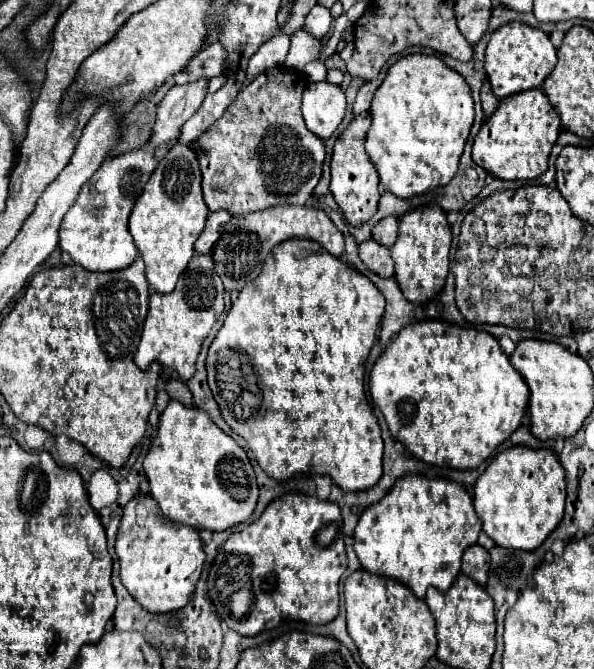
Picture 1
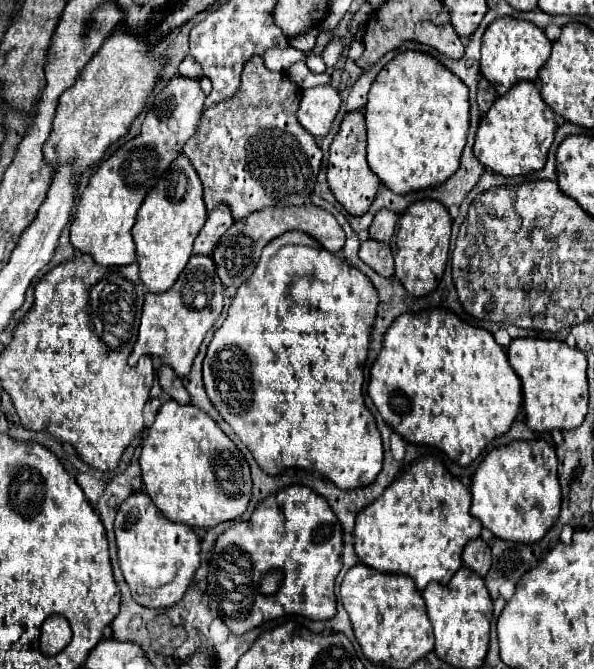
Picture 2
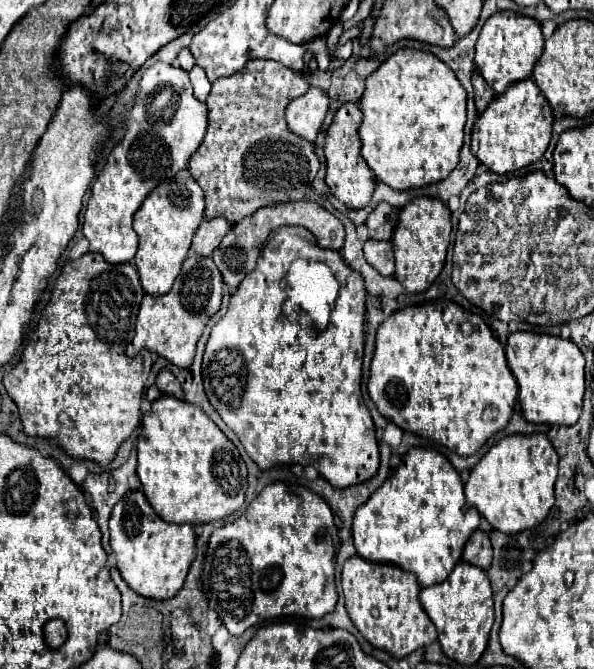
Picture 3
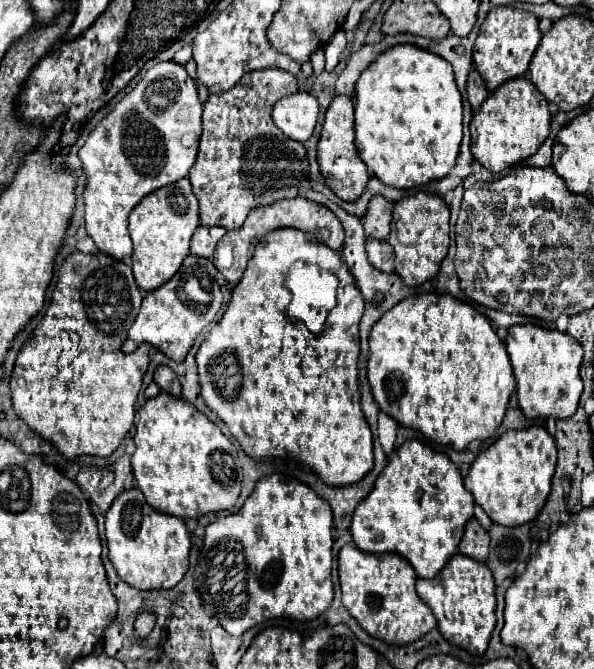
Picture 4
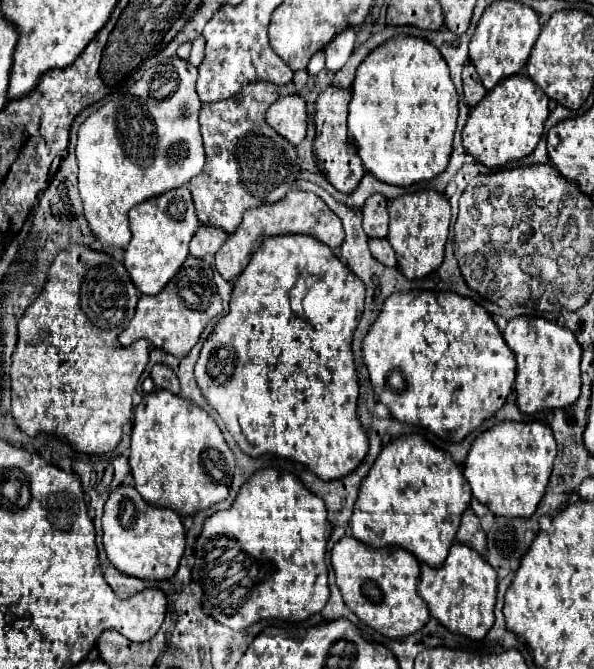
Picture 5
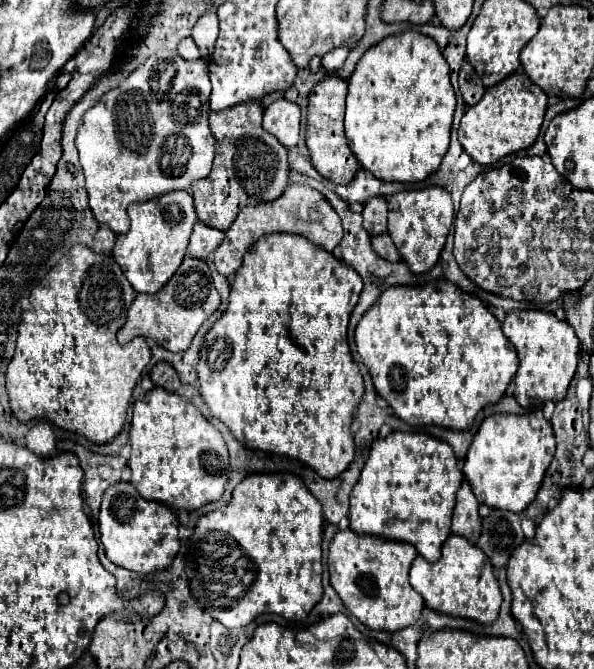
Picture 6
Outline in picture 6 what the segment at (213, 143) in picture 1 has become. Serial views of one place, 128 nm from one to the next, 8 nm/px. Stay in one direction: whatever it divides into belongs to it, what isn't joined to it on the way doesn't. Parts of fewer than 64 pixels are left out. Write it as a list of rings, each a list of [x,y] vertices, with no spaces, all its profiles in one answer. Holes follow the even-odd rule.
[[[260,102],[210,112],[210,130],[216,136],[214,166],[204,180],[192,184],[192,196],[200,222],[226,232],[244,206],[276,200],[284,192],[288,184],[288,150],[262,128]]]

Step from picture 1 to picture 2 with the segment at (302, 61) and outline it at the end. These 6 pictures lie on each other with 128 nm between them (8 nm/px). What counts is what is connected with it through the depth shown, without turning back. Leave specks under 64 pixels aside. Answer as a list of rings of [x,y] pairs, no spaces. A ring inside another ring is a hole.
[[[312,30],[312,32],[306,32],[304,36],[290,38],[290,46],[292,46],[292,48],[298,48],[298,50],[302,50],[302,52],[306,52],[306,54],[310,54],[310,50],[314,48],[316,36],[318,36],[318,32]],[[332,38],[332,40],[326,44],[324,52],[322,52],[322,60],[324,60],[324,64],[326,64],[328,68],[332,68],[332,66],[340,60],[344,48],[346,48],[346,46],[344,46],[344,42],[342,42],[340,38]]]

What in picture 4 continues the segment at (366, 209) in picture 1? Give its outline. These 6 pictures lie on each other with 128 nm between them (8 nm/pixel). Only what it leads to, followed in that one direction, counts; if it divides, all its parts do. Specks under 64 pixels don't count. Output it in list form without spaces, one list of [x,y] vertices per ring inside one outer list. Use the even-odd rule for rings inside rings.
[[[334,96],[326,110],[322,136],[318,140],[318,164],[328,188],[338,198],[352,202],[364,192],[370,174],[354,148],[354,104],[350,96]]]

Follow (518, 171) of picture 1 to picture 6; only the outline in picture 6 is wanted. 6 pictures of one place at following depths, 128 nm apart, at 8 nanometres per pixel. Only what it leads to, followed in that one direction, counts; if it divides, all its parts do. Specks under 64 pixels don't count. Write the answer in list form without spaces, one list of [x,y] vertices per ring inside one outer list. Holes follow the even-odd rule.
[[[514,72],[500,84],[488,88],[482,100],[464,112],[458,128],[458,140],[474,162],[490,166],[508,154],[532,146],[540,134],[544,112],[546,94],[524,72]]]

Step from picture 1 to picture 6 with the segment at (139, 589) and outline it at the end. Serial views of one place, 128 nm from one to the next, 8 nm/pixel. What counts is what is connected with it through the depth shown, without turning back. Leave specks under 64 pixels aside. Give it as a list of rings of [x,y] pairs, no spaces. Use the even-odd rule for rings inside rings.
[[[130,482],[112,484],[112,488],[104,492],[98,516],[98,530],[106,556],[114,564],[138,574],[150,574],[154,570],[170,566],[176,552],[180,550],[178,520],[174,510],[160,502],[144,500]]]

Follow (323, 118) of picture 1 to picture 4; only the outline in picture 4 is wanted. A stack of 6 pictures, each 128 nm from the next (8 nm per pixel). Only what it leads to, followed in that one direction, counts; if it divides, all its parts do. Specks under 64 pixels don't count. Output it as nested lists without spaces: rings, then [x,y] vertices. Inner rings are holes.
[[[296,92],[278,100],[272,110],[274,124],[296,142],[306,142],[312,136],[316,116],[318,102],[308,92]]]

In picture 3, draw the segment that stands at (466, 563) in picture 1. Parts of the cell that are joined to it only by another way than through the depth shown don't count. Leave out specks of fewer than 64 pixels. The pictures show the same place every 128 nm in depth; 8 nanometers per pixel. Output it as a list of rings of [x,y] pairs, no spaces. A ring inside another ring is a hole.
[[[476,530],[476,532],[468,538],[468,542],[466,542],[466,546],[464,546],[462,560],[486,570],[488,564],[492,562],[490,536],[488,536],[486,532],[482,532],[482,530]]]

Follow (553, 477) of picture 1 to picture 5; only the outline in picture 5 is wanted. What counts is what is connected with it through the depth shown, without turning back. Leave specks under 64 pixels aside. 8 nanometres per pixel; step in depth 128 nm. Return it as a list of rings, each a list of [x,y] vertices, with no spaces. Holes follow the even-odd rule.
[[[506,420],[488,428],[474,440],[464,464],[464,476],[472,488],[472,496],[488,506],[494,516],[530,518],[546,490],[554,458],[556,442],[548,424],[538,420]]]

